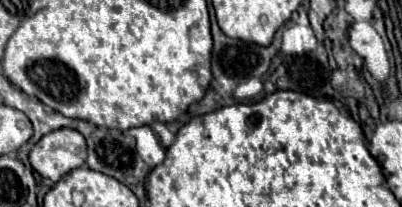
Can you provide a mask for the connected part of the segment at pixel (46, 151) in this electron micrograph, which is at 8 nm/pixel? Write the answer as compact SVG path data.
M68 127L46 133L30 151L30 163L32 163L34 171L38 171L44 179L52 179L54 183L68 171L82 167L84 161L86 161L86 139L82 137L80 131L68 129Z

